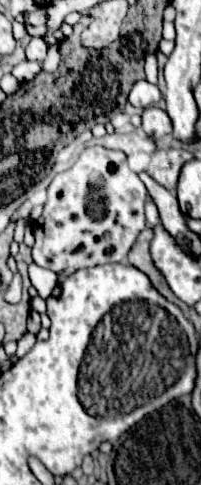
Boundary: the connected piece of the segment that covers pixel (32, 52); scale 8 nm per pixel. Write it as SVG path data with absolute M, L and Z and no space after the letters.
M31 38L29 46L27 46L27 58L35 60L35 62L43 62L47 56L47 42L45 38Z

